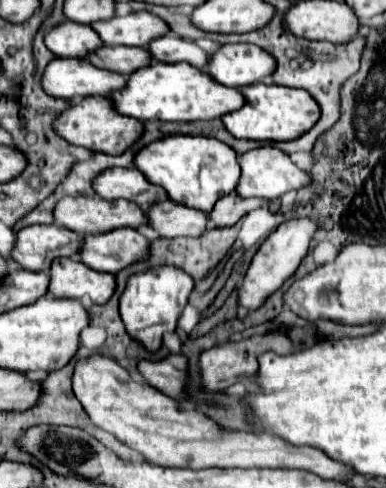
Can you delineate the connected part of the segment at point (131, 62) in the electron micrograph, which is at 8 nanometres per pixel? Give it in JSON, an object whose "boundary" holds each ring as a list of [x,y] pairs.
{"boundary":[[[102,46],[94,50],[94,56],[100,58],[104,70],[118,72],[124,76],[128,76],[128,72],[134,72],[142,64],[150,64],[148,56],[144,56],[144,48],[132,46]]]}

